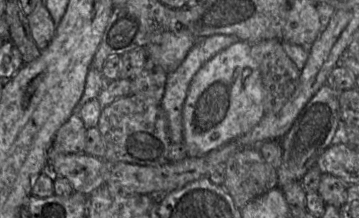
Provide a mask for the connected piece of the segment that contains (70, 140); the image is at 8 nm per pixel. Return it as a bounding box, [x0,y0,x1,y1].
[52,113,86,154]

